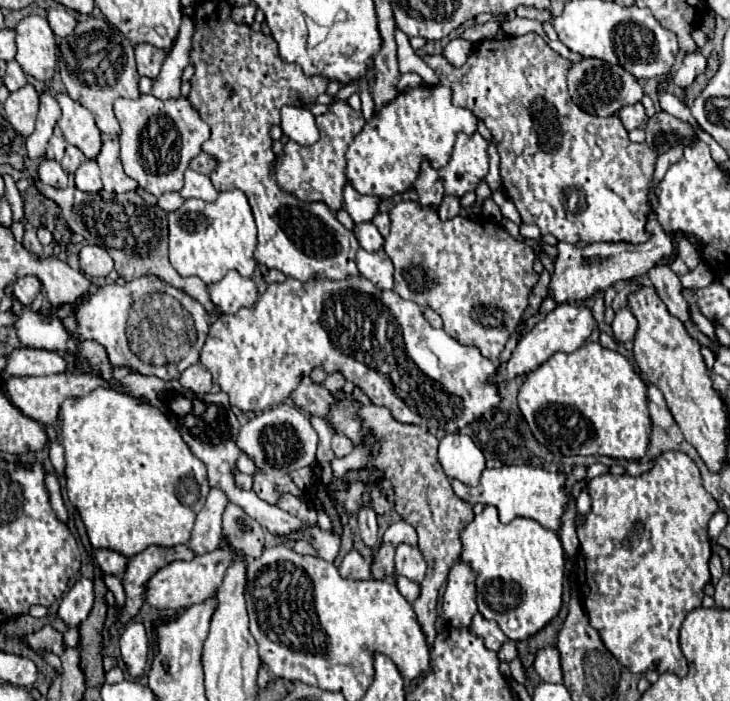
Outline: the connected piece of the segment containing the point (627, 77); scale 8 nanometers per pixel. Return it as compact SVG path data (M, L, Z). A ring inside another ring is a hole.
M582 58L578 64L574 64L568 72L568 92L584 112L594 116L612 116L622 106L636 104L644 96L644 88L640 82L628 72L622 70L622 66L614 66L608 62L602 62L598 58Z

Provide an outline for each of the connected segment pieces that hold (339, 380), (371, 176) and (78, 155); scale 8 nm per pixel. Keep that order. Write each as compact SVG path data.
M330 374L324 382L322 382L322 386L328 390L328 392L334 392L334 390L340 390L342 386L344 386L344 376L342 374Z
M422 84L408 92L400 92L394 100L374 112L362 132L354 138L346 152L346 176L356 192L374 196L378 200L392 198L412 190L422 162L430 162L432 168L442 168L450 160L450 150L460 132L474 134L478 118L452 104L450 88L436 84Z
M68 146L68 148L66 148L66 154L64 154L64 158L62 158L62 168L64 168L68 174L74 174L84 160L86 160L86 156L82 154L82 150L78 150L76 146Z

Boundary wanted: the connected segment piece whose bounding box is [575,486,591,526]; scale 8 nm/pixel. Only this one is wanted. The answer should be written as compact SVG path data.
M585 486L582 488L581 493L576 502L576 519L575 524L580 524L580 518L586 516L590 512L591 498L589 495L585 495Z

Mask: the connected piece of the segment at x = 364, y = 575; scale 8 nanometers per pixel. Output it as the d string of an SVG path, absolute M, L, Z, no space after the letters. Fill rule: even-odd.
M352 550L344 556L340 564L340 576L352 578L352 580L368 580L372 576L370 564L364 560L364 556L358 550Z

